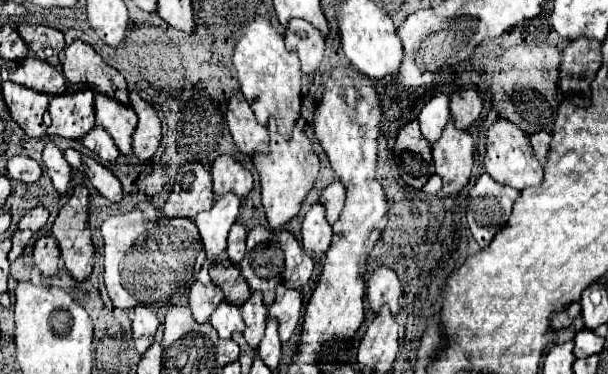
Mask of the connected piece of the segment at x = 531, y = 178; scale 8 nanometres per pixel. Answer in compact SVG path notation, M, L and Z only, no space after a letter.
M497 119L495 125L487 131L487 153L485 153L485 171L501 185L515 187L517 191L523 191L527 187L537 187L543 181L543 167L533 157L529 135L523 133L515 123L507 119Z

